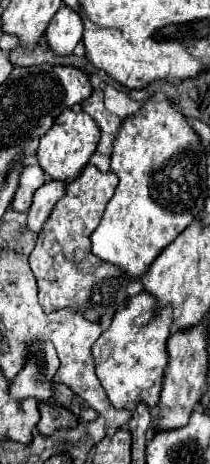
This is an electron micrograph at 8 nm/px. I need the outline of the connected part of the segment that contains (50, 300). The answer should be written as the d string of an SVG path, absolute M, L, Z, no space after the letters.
M87 164L83 172L67 184L65 198L59 200L39 232L29 264L39 286L39 304L47 314L69 306L81 310L89 320L101 320L105 314L125 308L129 278L119 268L93 256L89 240L117 184L119 180L113 172L101 172L93 164Z

